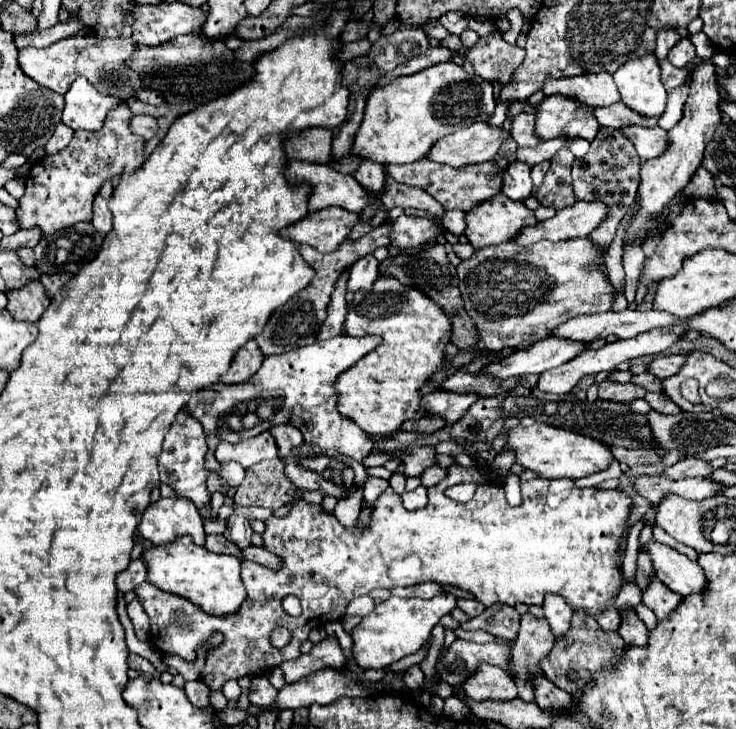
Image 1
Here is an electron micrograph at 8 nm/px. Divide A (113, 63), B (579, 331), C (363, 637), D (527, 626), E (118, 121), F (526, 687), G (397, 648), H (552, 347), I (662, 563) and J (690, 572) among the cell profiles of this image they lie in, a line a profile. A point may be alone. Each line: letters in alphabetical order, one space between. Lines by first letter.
A
B
C G
D F
E
H
I J

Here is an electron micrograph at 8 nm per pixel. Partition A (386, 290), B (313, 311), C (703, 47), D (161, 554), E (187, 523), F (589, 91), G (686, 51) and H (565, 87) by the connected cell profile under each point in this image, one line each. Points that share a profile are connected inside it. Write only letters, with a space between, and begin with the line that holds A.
A
B
C
D
E
F H
G

